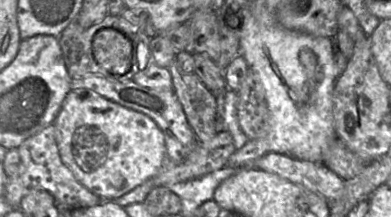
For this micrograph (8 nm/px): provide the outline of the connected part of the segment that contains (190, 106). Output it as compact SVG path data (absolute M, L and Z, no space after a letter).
M175 60L168 67L173 89L198 142L207 142L224 131L217 113L216 97L195 74L182 71Z

